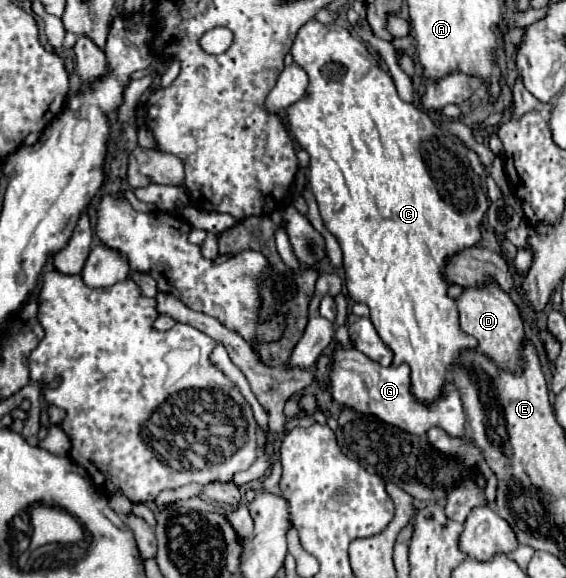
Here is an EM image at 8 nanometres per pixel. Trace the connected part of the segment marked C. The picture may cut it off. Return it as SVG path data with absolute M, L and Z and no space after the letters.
M308 21L296 35L294 43L292 43L292 49L290 49L292 57L294 57L294 63L298 63L310 77L310 83L308 83L308 97L302 97L300 101L296 101L294 105L288 107L288 113L286 113L286 121L290 125L290 133L294 135L294 139L298 141L298 145L302 149L308 151L310 155L310 173L308 173L308 183L310 183L310 189L312 193L316 191L316 201L318 201L318 207L320 207L320 215L322 215L322 221L326 225L326 229L338 239L340 243L340 249L342 249L342 257L344 257L344 281L346 281L346 289L348 289L348 295L352 297L352 301L358 301L358 303L366 303L370 307L370 319L380 335L380 339L390 347L390 351L394 353L394 365L400 365L400 363L406 363L410 365L410 391L414 395L416 401L420 403L434 403L446 383L452 381L452 375L450 375L450 369L454 367L454 361L458 359L458 355L462 355L462 351L468 351L468 349L476 349L478 347L478 341L474 337L468 337L462 329L460 329L460 321L458 321L458 305L456 305L456 299L448 297L448 287L450 283L446 283L446 279L442 279L442 267L446 267L446 259L450 259L450 255L458 255L458 251L466 249L466 247L474 247L480 239L482 239L482 233L480 233L480 223L488 211L488 197L486 197L486 191L484 191L484 185L480 183L480 177L472 171L468 159L460 153L460 149L456 147L456 143L446 135L442 133L442 129L430 119L430 115L416 107L414 103L406 103L398 97L396 93L396 87L394 87L394 81L390 75L386 75L376 59L368 53L368 49L348 33L348 29L340 27L340 25L324 25L324 23L318 23L318 21Z

